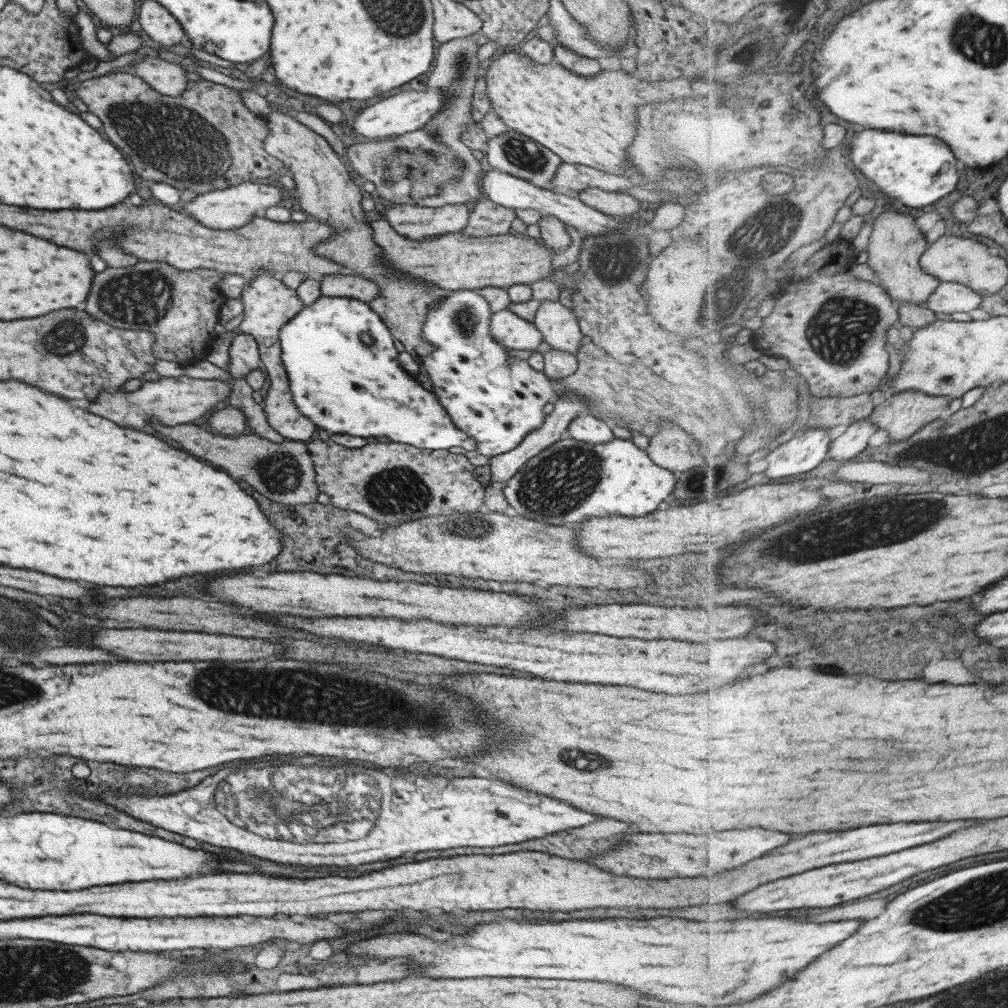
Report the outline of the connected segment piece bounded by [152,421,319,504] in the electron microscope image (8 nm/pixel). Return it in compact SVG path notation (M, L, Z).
M152 422L152 428L174 442L178 442L184 450L190 448L190 454L200 458L208 458L216 466L224 466L234 478L248 482L254 490L262 492L262 496L282 502L282 504L310 504L316 501L319 488L316 486L316 473L312 457L308 454L307 443L284 439L273 443L256 434L239 434L238 436L222 436L213 433L207 425L181 424L176 427L166 426L161 422Z

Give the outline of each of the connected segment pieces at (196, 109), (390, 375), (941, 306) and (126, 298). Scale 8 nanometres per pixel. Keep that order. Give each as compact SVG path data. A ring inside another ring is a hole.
M126 70L82 81L75 91L83 100L84 108L100 116L104 124L102 130L110 142L124 152L128 162L134 166L134 172L143 179L165 182L181 192L192 190L202 194L257 178L272 179L281 168L286 167L263 147L264 139L269 135L266 118L250 112L239 92L226 85L200 79L189 82L186 90L178 96L164 96L138 75Z
M322 296L282 326L279 335L282 364L289 378L294 404L316 428L324 429L328 434L364 438L387 436L394 442L432 451L446 450L452 446L461 446L466 451L477 450L475 438L452 422L436 395L424 389L400 366L397 359L400 352L394 347L389 328L368 303L350 297ZM362 332L369 332L375 338L372 346L360 342Z
M942 282L928 302L936 312L954 314L954 312L972 312L980 308L984 295L971 286L962 283Z
M139 259L129 267L106 268L96 274L84 310L119 329L144 328L160 342L172 340L174 334L174 348L184 354L183 362L191 364L206 360L211 342L218 336L214 326L226 301L219 289L222 279L223 274L216 270L181 271L167 262Z

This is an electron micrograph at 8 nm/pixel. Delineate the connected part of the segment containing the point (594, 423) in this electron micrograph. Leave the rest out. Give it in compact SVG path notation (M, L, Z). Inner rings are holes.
M586 412L578 415L577 418L567 426L567 436L585 443L604 444L610 442L615 436L612 427L602 419Z

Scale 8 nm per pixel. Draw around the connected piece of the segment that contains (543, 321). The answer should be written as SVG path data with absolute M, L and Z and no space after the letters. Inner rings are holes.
M559 300L542 301L537 308L534 323L542 333L543 341L547 342L553 349L578 354L583 334L578 319L571 308L564 306Z

